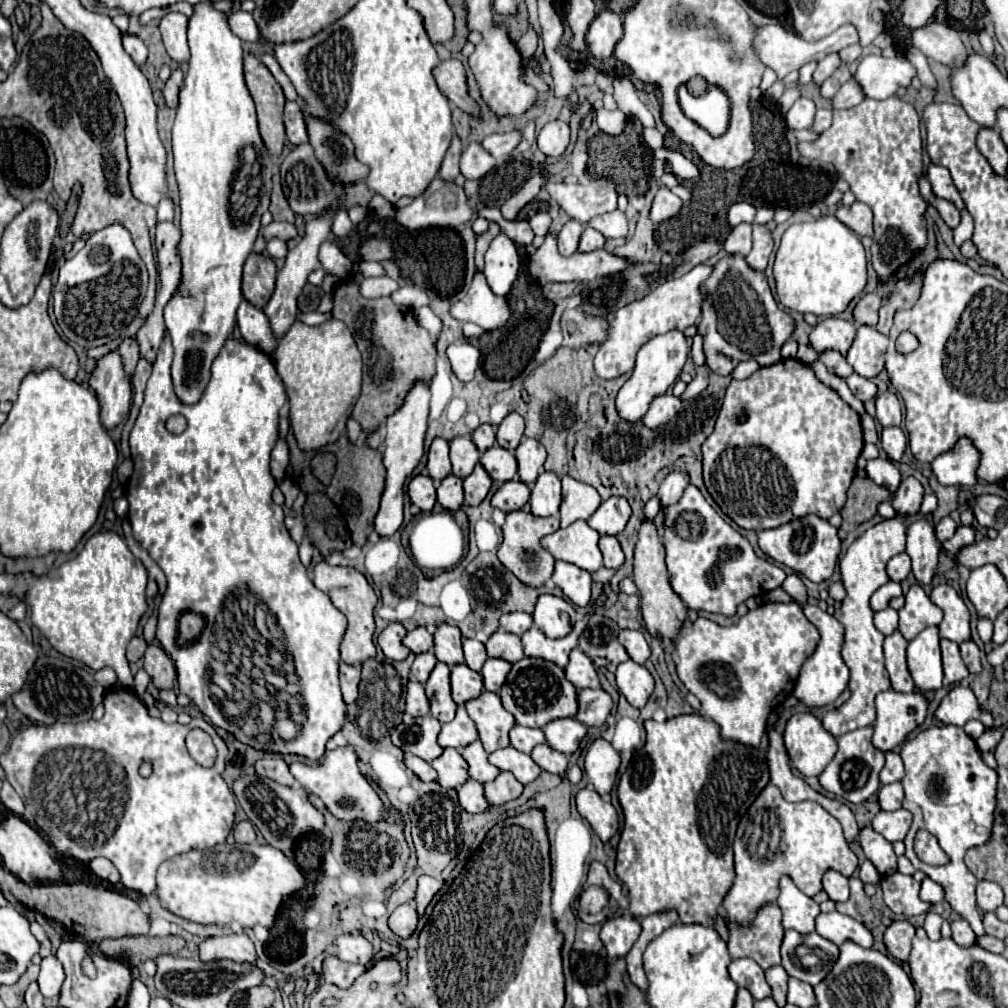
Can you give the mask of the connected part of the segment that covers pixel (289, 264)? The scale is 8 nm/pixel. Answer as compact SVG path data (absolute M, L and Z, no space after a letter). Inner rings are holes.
M334 213L308 219L308 221L306 221L306 235L302 237L300 243L296 243L296 245L288 251L286 263L284 263L284 267L278 271L278 277L276 277L276 291L272 293L268 305L264 307L264 315L268 317L272 335L274 335L276 339L278 339L278 337L284 337L284 333L286 333L286 331L292 327L292 323L296 321L296 313L298 313L296 299L298 299L298 295L302 293L302 287L306 285L308 273L320 267L320 261L318 261L318 247L320 247L322 241L330 239L332 219L334 219Z

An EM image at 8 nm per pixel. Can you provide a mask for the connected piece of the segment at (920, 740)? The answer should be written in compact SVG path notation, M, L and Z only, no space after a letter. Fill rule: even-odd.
M938 725L920 731L916 737L904 743L900 755L906 767L906 775L902 779L904 785L902 807L914 815L912 827L904 839L906 857L912 861L916 869L924 871L932 881L942 885L946 895L944 899L950 903L950 907L970 923L976 935L984 935L982 921L978 921L978 909L976 909L976 881L974 875L964 865L964 855L972 847L986 845L992 837L998 775L982 761L982 755L974 739L966 735L962 727L954 725ZM920 829L930 831L938 839L944 853L950 857L948 865L930 867L916 857L912 843L914 835Z

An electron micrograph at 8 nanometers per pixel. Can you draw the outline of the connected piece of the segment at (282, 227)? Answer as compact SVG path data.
M272 221L270 225L266 225L266 227L260 229L260 237L264 237L266 241L270 241L272 237L288 241L288 239L296 237L296 227L290 225L290 223L276 223L276 221Z

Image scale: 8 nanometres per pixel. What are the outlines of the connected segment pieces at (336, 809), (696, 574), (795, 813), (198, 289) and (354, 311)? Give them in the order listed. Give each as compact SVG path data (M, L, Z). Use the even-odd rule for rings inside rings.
M340 747L334 751L328 751L320 763L316 765L306 765L306 763L292 763L290 773L294 779L308 789L310 793L318 795L328 811L342 819L342 821L368 821L368 823L378 823L386 817L386 809L378 793L372 789L372 785L366 781L366 777L360 773L358 767L358 755L354 753L352 747Z
M688 485L682 499L668 507L662 539L666 547L670 585L684 605L694 611L702 609L734 617L738 605L748 597L760 597L770 589L780 587L786 579L786 573L778 565L760 559L754 553L748 539L716 513L694 485Z
M768 783L738 823L734 837L734 865L736 879L722 903L724 921L752 927L760 909L768 903L776 903L782 875L788 875L804 895L814 897L822 891L822 875L826 871L832 869L850 877L858 867L858 859L844 839L842 825L828 811L812 801L788 803L778 787Z
M212 3L194 5L194 15L188 23L188 43L190 43L190 63L180 91L180 105L176 109L176 121L172 127L172 151L174 151L174 171L180 189L180 229L182 237L178 241L178 255L182 263L182 277L176 293L164 307L164 323L174 347L172 361L172 383L174 393L184 405L194 405L200 401L202 393L210 381L210 367L220 355L224 343L232 337L236 327L236 309L242 301L242 267L246 257L252 253L260 229L260 217L268 209L272 191L272 163L262 145L256 125L256 113L252 97L246 89L242 75L242 45L240 39L230 31L226 23L226 13L216 11ZM244 147L254 147L260 155L260 189L258 201L250 205L248 213L230 213L230 183L240 167L240 153Z
M346 281L334 289L332 315L350 329L362 351L362 395L352 409L352 419L360 423L362 433L368 437L382 427L384 417L390 417L402 407L418 379L430 381L436 375L436 347L430 333L416 323L410 309L398 307L392 299L364 299L354 281Z

